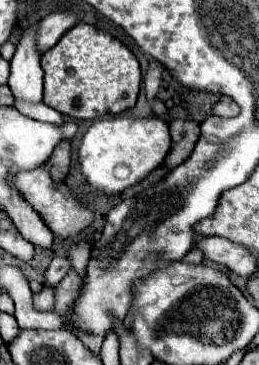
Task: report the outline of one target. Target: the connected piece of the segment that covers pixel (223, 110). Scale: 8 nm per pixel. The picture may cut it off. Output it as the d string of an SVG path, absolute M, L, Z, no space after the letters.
M220 97L220 101L212 109L212 115L216 117L236 117L238 113L240 113L240 107L230 97Z

